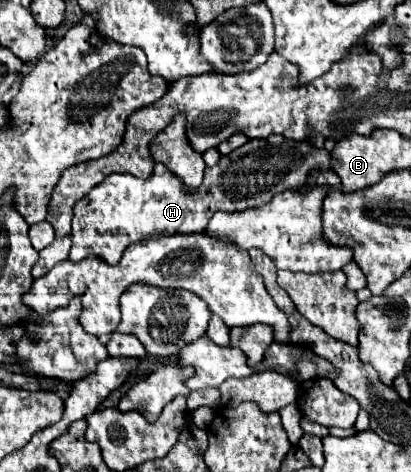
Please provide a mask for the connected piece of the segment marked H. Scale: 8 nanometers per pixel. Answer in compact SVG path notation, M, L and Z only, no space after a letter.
M273 134L267 140L249 140L231 154L221 156L217 166L205 168L203 184L189 192L183 190L179 178L163 164L155 164L155 172L147 180L131 174L111 174L75 204L69 260L79 262L87 256L97 256L109 266L115 266L123 250L133 242L175 234L199 234L217 210L239 212L263 206L285 188L301 188L313 168L329 168L329 162L329 152L313 148L307 140L293 142Z

